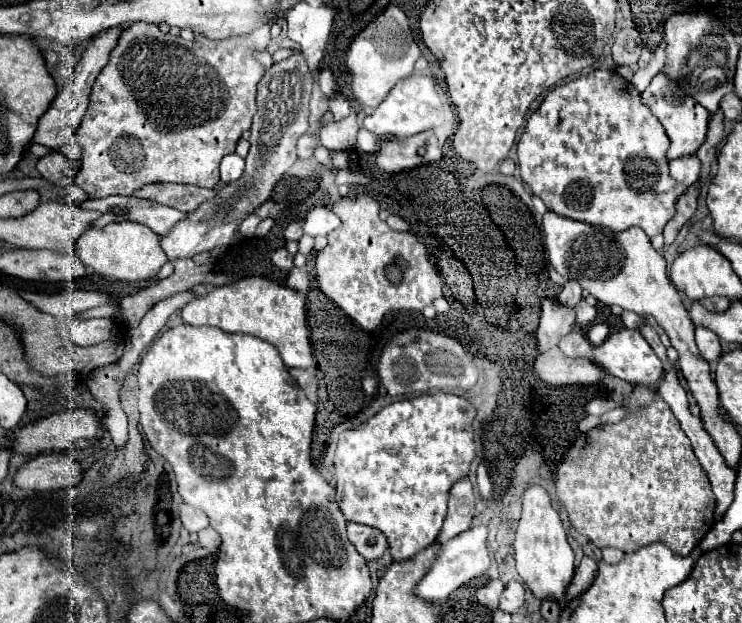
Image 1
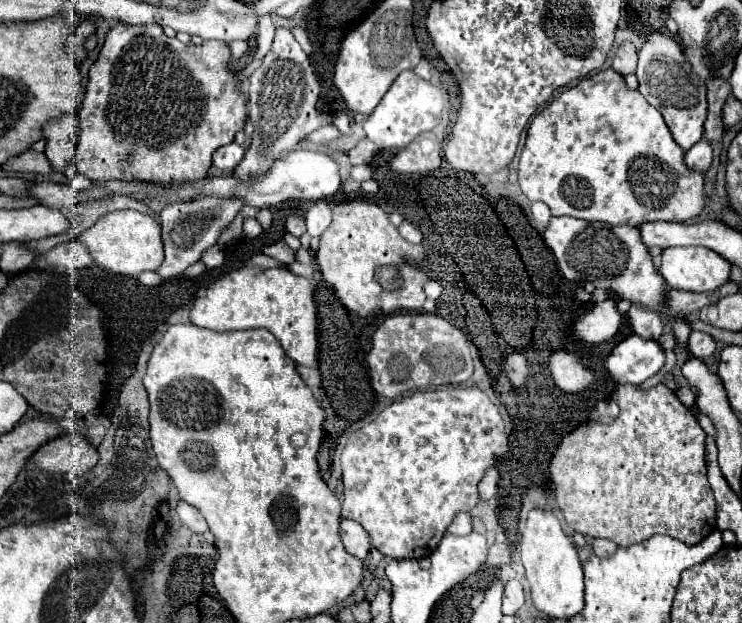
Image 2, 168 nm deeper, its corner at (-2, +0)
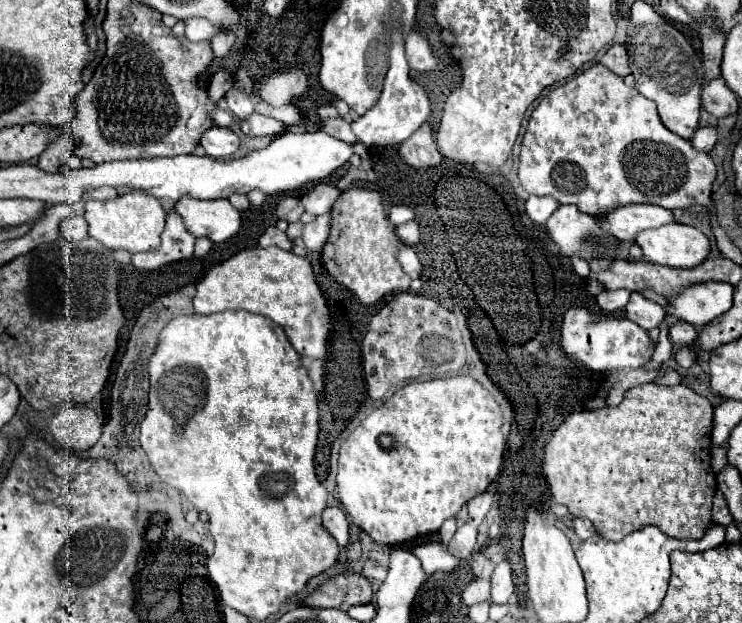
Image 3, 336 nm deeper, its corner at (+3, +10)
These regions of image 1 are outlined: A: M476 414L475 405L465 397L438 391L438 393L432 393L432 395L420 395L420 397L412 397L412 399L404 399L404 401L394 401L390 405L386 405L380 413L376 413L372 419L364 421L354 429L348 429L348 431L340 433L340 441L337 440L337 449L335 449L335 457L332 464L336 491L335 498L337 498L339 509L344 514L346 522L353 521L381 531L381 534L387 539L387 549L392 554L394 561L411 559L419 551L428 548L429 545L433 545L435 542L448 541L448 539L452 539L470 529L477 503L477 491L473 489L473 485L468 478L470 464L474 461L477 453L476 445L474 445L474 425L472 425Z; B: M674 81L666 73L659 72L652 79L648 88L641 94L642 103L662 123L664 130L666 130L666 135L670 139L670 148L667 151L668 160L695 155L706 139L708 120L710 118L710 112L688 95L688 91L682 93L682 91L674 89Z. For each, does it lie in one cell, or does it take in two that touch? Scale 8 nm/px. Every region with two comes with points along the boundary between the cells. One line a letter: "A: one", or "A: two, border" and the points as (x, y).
A: two, border (467, 478), (461, 478), (449, 490), (446, 514), (443, 518), (437, 541)
B: one

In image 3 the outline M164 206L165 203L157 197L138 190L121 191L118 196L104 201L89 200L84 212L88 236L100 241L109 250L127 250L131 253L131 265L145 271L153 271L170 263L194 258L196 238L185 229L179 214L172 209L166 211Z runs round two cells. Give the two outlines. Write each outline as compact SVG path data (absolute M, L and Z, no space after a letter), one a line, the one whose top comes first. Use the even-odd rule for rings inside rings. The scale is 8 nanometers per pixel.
M138 190L121 191L118 196L104 201L89 200L86 202L84 219L88 224L88 236L100 241L109 250L125 249L129 253L141 253L157 250L161 244L166 216L165 203L157 197Z
M172 209L167 212L161 244L157 250L131 254L131 265L137 269L153 271L170 263L194 258L196 238L185 229L185 224L179 214Z

